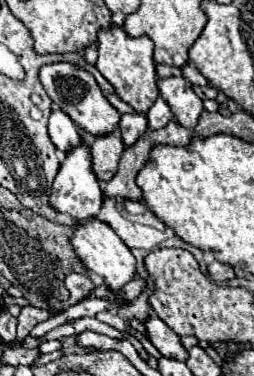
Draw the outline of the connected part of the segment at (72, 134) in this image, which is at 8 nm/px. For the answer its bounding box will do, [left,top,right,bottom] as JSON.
[48,109,82,153]

